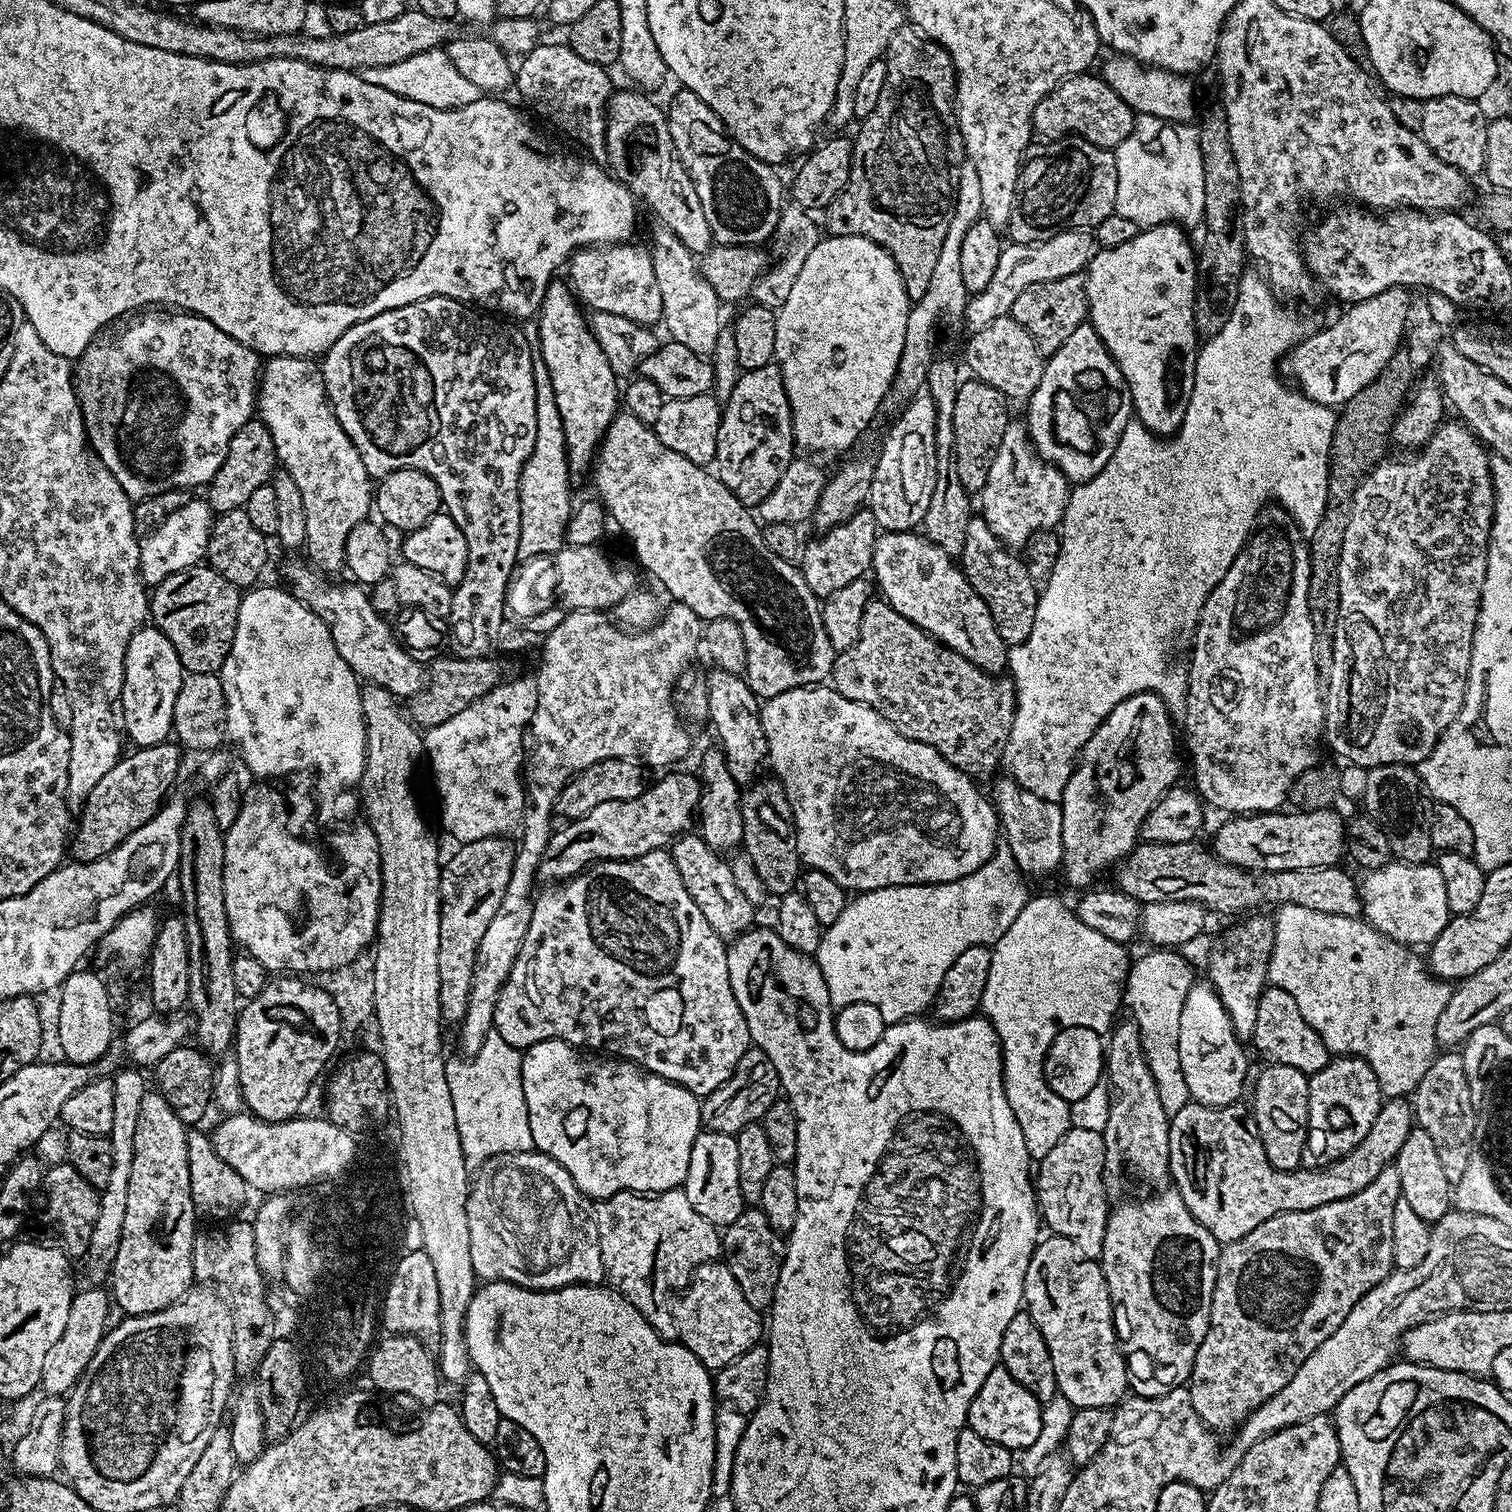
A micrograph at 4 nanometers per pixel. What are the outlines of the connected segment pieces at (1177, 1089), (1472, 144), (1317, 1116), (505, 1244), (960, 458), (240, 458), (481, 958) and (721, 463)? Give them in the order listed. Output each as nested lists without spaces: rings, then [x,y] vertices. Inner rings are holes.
[[[1148,950],[1140,961],[1133,963],[1128,969],[1128,979],[1124,981],[1122,993],[1123,1003],[1132,1011],[1131,1019],[1140,1031],[1140,1042],[1144,1049],[1144,1057],[1148,1060],[1148,1069],[1152,1072],[1154,1082],[1158,1086],[1158,1094],[1162,1098],[1162,1106],[1169,1112],[1182,1110],[1182,1106],[1190,1103],[1186,1078],[1182,1074],[1182,1062],[1178,1058],[1178,1022],[1182,1019],[1182,1006],[1186,1002],[1186,994],[1194,983],[1192,968],[1176,950]]]
[[[1431,96],[1424,101],[1422,106],[1422,126],[1420,137],[1430,146],[1432,153],[1443,161],[1444,164],[1454,166],[1463,172],[1465,177],[1480,176],[1484,171],[1484,159],[1486,158],[1486,130],[1489,117],[1479,108],[1476,100],[1467,100],[1465,96]]]
[[[1341,1055],[1339,1058],[1329,1059],[1328,1065],[1322,1070],[1308,1076],[1308,1130],[1310,1140],[1316,1144],[1317,1165],[1327,1166],[1342,1157],[1370,1134],[1370,1126],[1374,1126],[1374,1118],[1378,1118],[1378,1110],[1382,1103],[1380,1083],[1374,1070],[1368,1063],[1355,1056]]]
[[[529,1150],[489,1156],[483,1161],[482,1168],[488,1172],[508,1169],[497,1180],[488,1176],[476,1180],[475,1177],[468,1189],[466,1222],[470,1230],[470,1262],[481,1281],[504,1280],[507,1284],[517,1284],[519,1288],[551,1290],[567,1288],[569,1284],[596,1286],[605,1279],[593,1201],[576,1187],[562,1165],[551,1160],[545,1152]],[[528,1172],[545,1172],[548,1176],[539,1180]]]
[[[977,378],[965,379],[957,390],[953,418],[954,473],[970,494],[979,494],[986,486],[1002,434],[1006,434],[1006,426],[1010,423],[1008,404],[1009,397]]]
[[[258,418],[248,420],[234,434],[226,450],[226,458],[222,466],[218,466],[218,474],[206,486],[206,503],[213,513],[229,512],[235,508],[243,508],[246,498],[258,490],[258,486],[269,483],[274,469],[277,467],[274,438],[270,438],[270,430]]]
[[[540,830],[526,833],[518,849],[515,851],[510,880],[506,886],[505,896],[498,906],[497,913],[489,920],[486,932],[476,948],[476,960],[473,965],[472,986],[468,994],[468,1005],[462,1014],[464,1020],[460,1024],[460,1048],[465,1057],[471,1058],[478,1054],[482,1042],[488,1032],[493,1031],[494,1010],[496,999],[500,997],[502,986],[508,980],[510,970],[520,953],[522,942],[526,938],[526,930],[530,926],[532,905],[534,903],[534,878],[543,863],[543,854],[548,844],[549,833]]]
[[[775,363],[761,368],[741,371],[730,398],[723,405],[718,426],[718,446],[714,461],[714,475],[729,488],[746,506],[759,506],[778,486],[778,478],[786,474],[786,466],[794,459],[794,437],[792,435],[792,411],[788,405],[788,395],[784,389],[784,379]]]

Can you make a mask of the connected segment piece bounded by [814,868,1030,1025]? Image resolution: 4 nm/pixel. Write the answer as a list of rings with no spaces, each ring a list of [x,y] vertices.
[[[980,868],[974,870],[974,874],[963,876],[962,879],[949,884],[903,884],[902,886],[879,888],[873,892],[862,892],[855,898],[849,899],[842,914],[838,914],[838,922],[827,925],[823,929],[820,945],[814,953],[816,964],[822,970],[822,978],[826,982],[826,990],[830,994],[833,1009],[839,1010],[854,1002],[870,1002],[870,1006],[878,1006],[885,1025],[900,1024],[906,1019],[924,1014],[920,1012],[927,1013],[942,986],[942,978],[946,978],[946,970],[950,970],[950,966],[954,966],[954,958],[958,958],[958,954],[962,954],[962,950],[970,950],[970,946],[995,945],[996,940],[1002,938],[1002,934],[1006,934],[1006,930],[1010,930],[1010,922],[1014,922],[1014,918],[1018,918],[1018,914],[1022,914],[1024,905],[1030,899],[1030,888],[1027,883],[1020,888],[966,888],[966,884],[982,884],[982,870]]]

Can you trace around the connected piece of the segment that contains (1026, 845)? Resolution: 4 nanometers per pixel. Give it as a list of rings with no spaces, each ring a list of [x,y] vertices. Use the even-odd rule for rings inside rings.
[[[1003,778],[990,791],[991,799],[994,801],[994,807],[997,813],[1002,814],[999,817],[998,824],[1002,829],[1002,836],[1006,839],[1006,847],[1008,847],[1016,865],[1019,866],[1021,873],[1028,872],[1048,872],[1051,868],[1059,869],[1064,858],[1064,843],[1062,842],[1062,834],[1064,827],[1062,826],[1062,810],[1059,803],[1054,800],[1043,800],[1038,798],[1038,794],[1032,794],[1023,788],[1022,785],[1016,783],[1011,778]]]

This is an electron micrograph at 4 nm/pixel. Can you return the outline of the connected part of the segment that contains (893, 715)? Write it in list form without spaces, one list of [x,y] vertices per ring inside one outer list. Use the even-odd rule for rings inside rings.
[[[883,599],[868,601],[862,614],[860,636],[832,662],[831,687],[859,704],[873,708],[882,718],[900,729],[917,745],[929,744],[945,756],[954,768],[961,768],[973,778],[984,776],[1001,763],[1006,742],[1016,717],[1016,693],[1011,683],[995,684],[989,673],[974,666],[962,654],[950,650],[939,640],[923,632],[914,622],[902,618]]]

